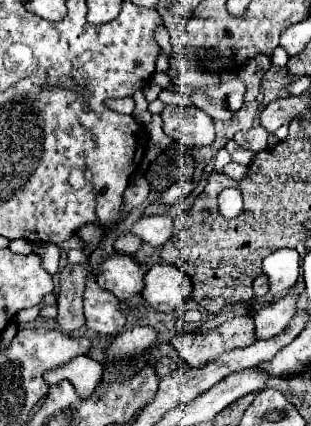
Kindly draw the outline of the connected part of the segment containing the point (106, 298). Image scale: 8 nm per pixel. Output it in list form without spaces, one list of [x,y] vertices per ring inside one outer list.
[[[90,272],[88,282],[86,282],[86,292],[84,292],[86,326],[104,336],[118,334],[122,326],[126,324],[126,316],[122,314],[118,306],[120,306],[120,300],[112,292],[98,288]]]

